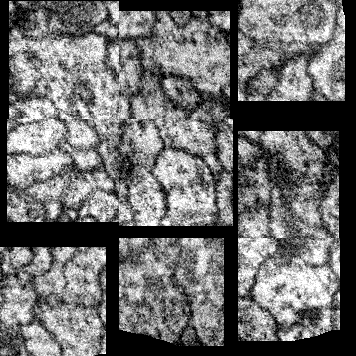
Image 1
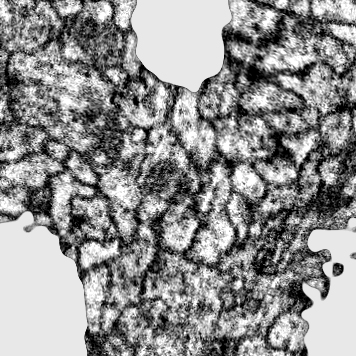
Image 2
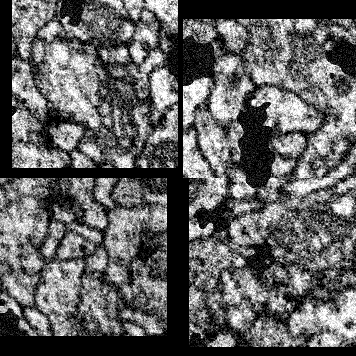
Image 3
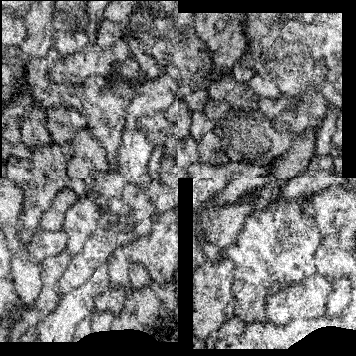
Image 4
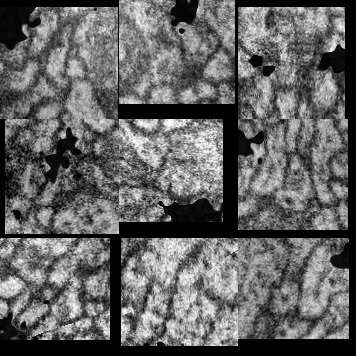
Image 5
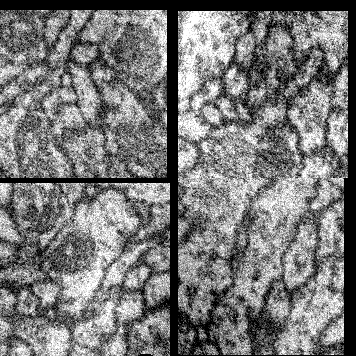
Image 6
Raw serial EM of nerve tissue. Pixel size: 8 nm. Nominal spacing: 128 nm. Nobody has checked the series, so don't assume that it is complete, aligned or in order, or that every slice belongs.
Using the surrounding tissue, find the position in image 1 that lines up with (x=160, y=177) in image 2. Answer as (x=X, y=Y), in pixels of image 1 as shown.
(x=130, y=132)

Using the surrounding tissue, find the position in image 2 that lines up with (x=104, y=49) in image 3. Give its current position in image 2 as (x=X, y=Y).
(x=91, y=68)

